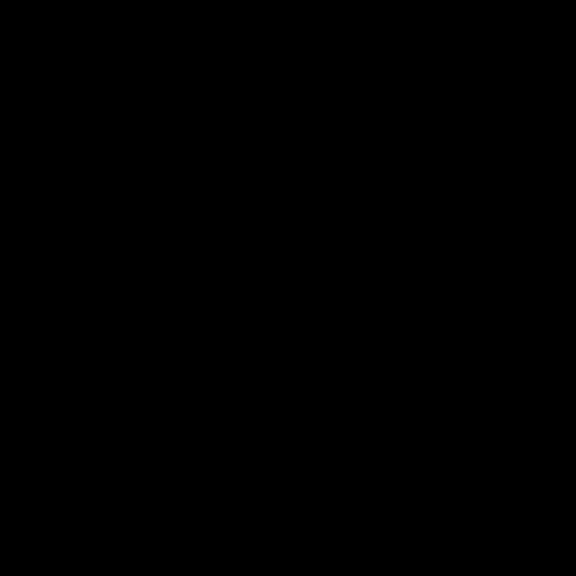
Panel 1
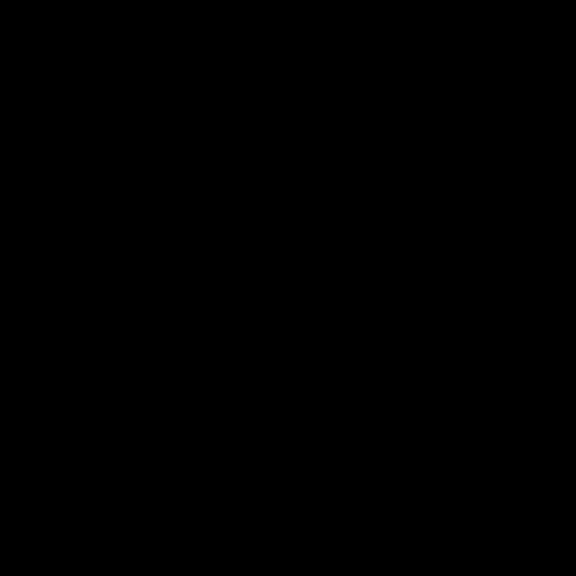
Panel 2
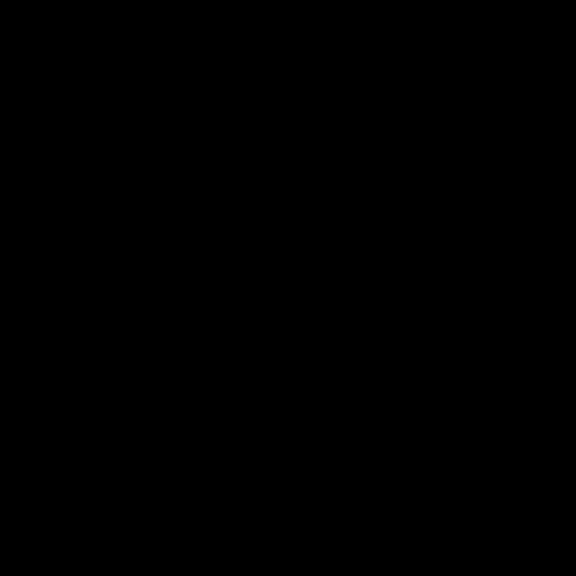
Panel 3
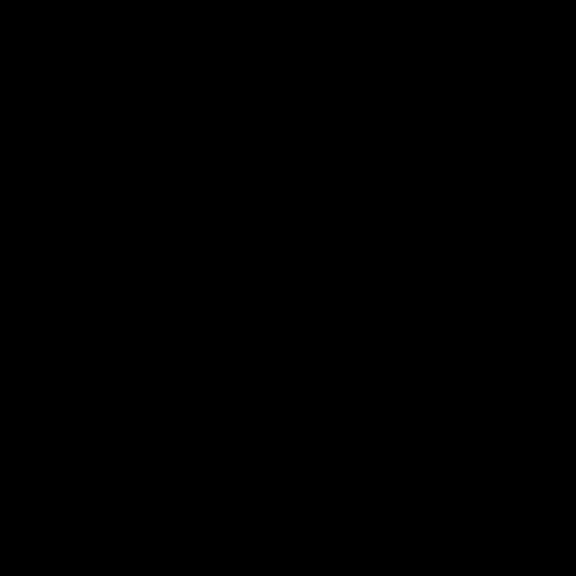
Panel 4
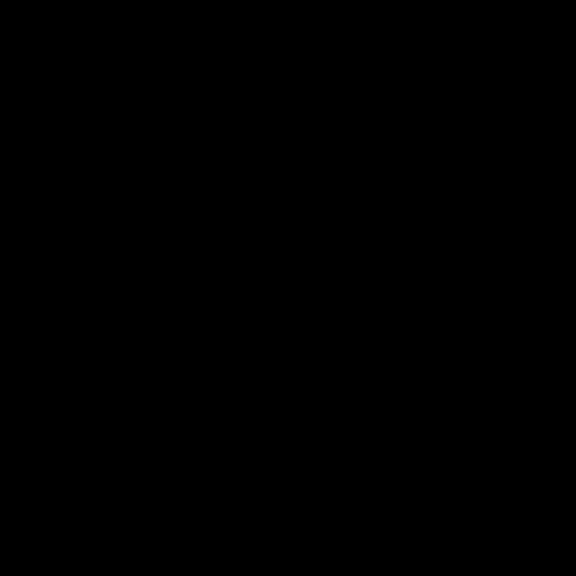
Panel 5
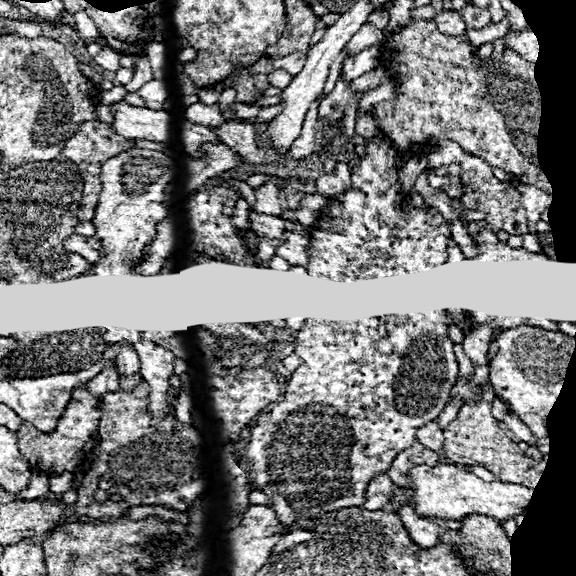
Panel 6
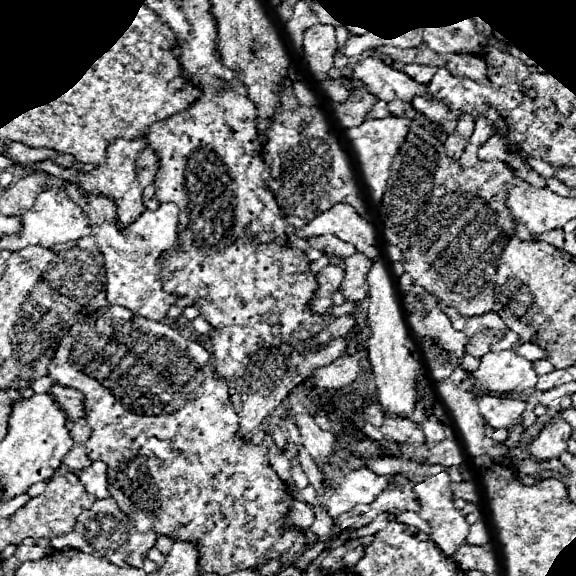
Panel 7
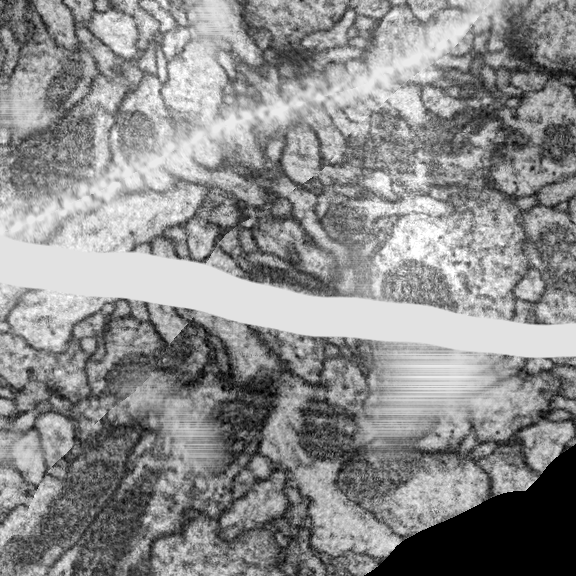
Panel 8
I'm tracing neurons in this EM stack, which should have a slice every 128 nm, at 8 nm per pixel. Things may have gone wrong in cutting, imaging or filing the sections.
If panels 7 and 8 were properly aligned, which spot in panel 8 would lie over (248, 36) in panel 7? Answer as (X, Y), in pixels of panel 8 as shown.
(92, 488)

